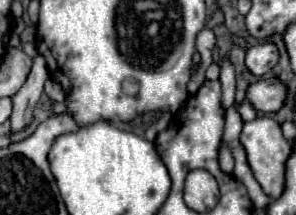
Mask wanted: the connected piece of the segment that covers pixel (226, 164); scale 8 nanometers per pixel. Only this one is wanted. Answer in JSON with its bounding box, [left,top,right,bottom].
[219,142,233,174]

